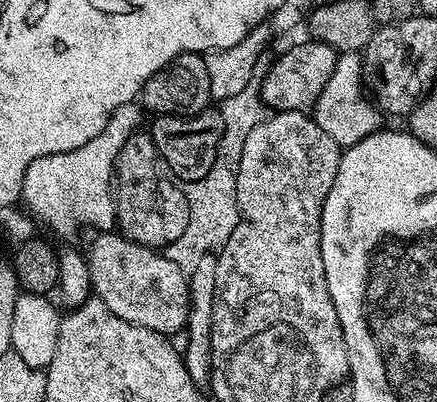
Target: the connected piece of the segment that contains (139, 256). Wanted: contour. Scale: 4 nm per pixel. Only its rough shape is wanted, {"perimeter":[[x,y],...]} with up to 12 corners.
{"perimeter":[[118,231],[84,256],[112,315],[181,334],[187,270]]}

